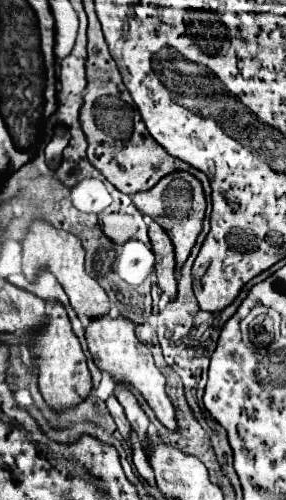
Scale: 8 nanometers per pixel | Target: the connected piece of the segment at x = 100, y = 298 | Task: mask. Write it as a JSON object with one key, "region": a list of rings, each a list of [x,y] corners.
{"region":[[[35,220],[31,224],[31,228],[23,240],[23,274],[25,274],[25,278],[29,282],[35,282],[35,278],[41,270],[51,272],[57,278],[57,282],[63,286],[65,294],[69,296],[69,302],[71,302],[75,314],[81,320],[93,320],[93,318],[109,314],[111,302],[109,302],[105,290],[99,286],[99,282],[93,280],[85,272],[83,260],[85,260],[85,250],[77,236],[73,236],[65,230],[57,230],[47,222],[43,224],[43,220]]]}

